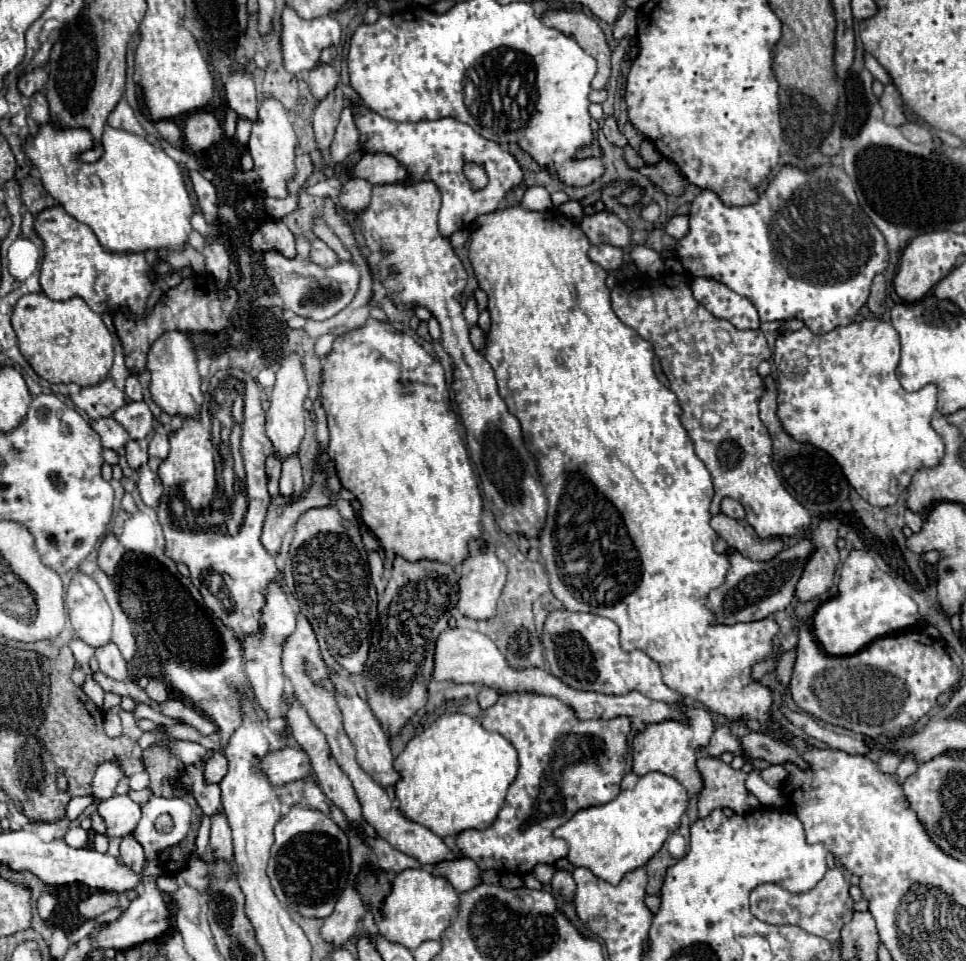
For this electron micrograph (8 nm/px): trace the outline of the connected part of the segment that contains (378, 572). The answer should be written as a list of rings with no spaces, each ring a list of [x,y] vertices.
[[[369,551],[369,573],[371,573],[371,581],[377,589],[377,593],[381,595],[387,581],[383,579],[383,555],[381,551]]]

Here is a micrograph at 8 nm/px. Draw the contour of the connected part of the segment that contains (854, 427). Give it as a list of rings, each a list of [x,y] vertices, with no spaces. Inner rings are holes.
[[[853,321],[825,335],[815,335],[809,327],[783,331],[775,341],[775,365],[781,373],[777,417],[783,429],[797,443],[809,443],[829,453],[867,503],[895,505],[919,467],[935,467],[941,461],[945,447],[929,423],[937,387],[925,385],[913,393],[901,387],[897,379],[899,337],[891,323]],[[821,341],[829,343],[823,353]]]

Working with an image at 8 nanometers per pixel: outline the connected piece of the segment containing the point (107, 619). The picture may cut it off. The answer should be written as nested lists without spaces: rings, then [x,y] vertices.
[[[81,571],[73,575],[67,587],[65,605],[77,637],[85,643],[97,647],[111,639],[111,609],[99,585],[91,577]]]

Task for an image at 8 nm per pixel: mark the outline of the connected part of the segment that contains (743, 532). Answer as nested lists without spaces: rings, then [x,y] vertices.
[[[723,513],[711,517],[713,531],[727,541],[727,545],[741,555],[753,559],[753,561],[769,561],[773,559],[785,545],[779,537],[775,539],[761,539],[753,531],[753,527],[747,521],[731,519]]]

